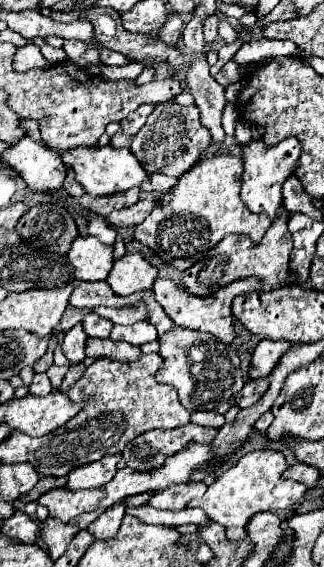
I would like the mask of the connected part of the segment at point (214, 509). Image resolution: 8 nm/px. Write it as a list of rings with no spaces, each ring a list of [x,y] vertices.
[[[272,449],[250,451],[234,467],[230,467],[226,473],[216,477],[216,481],[208,485],[206,495],[202,499],[192,499],[188,507],[200,507],[210,521],[226,527],[228,541],[240,543],[248,539],[246,525],[254,513],[260,513],[260,511],[276,513],[280,509],[288,509],[308,491],[304,485],[298,485],[296,481],[282,479],[284,467],[286,467],[286,461],[280,451],[272,451]]]

